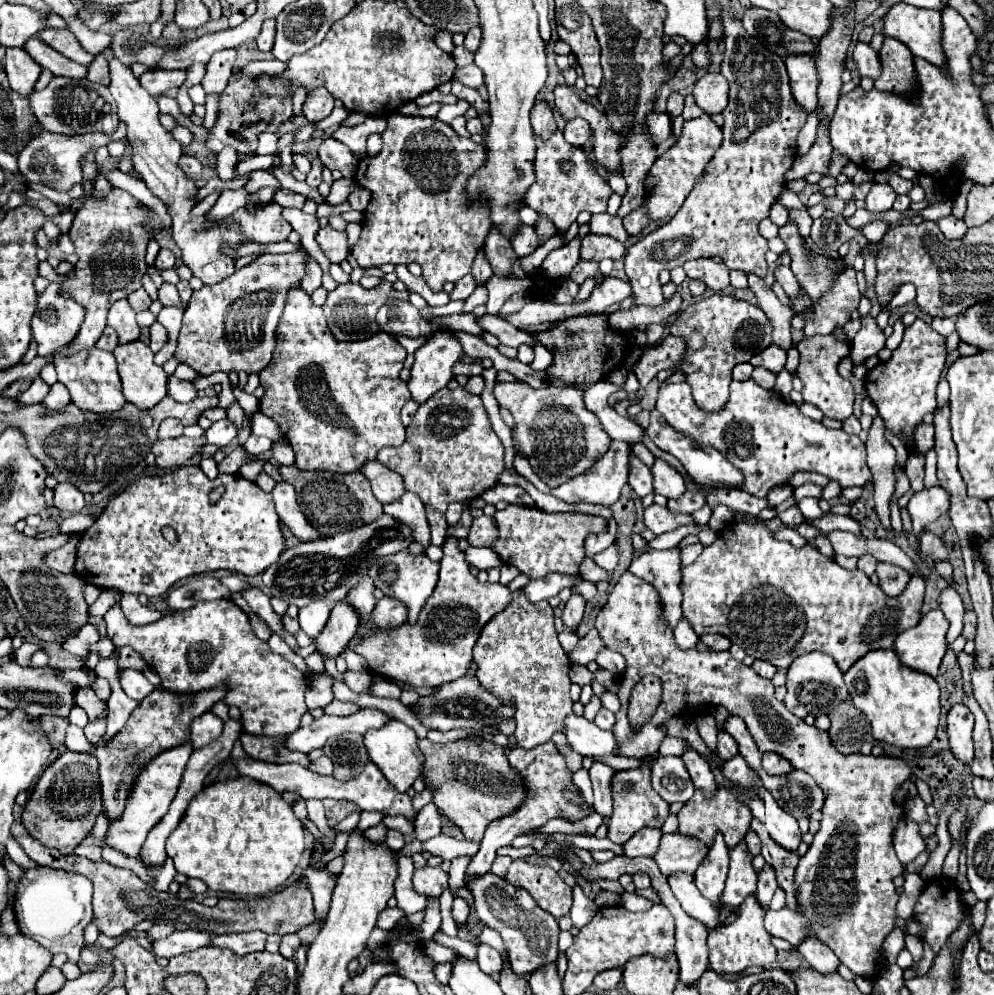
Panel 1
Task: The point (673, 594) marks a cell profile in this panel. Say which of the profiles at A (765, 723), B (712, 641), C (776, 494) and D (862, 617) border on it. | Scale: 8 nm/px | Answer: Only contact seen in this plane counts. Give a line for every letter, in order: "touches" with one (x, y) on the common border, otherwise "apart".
A: touches (656, 596)
B: apart
C: apart
D: touches (681, 593)

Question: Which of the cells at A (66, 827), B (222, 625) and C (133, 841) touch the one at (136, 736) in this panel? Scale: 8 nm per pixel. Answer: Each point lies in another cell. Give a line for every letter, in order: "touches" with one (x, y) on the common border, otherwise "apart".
A: touches (98, 784)
B: touches (195, 694)
C: touches (129, 798)

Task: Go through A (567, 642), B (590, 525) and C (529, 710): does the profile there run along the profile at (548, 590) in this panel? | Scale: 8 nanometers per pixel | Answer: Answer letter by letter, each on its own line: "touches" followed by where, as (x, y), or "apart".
A: apart
B: touches (554, 572)
C: touches (530, 599)

